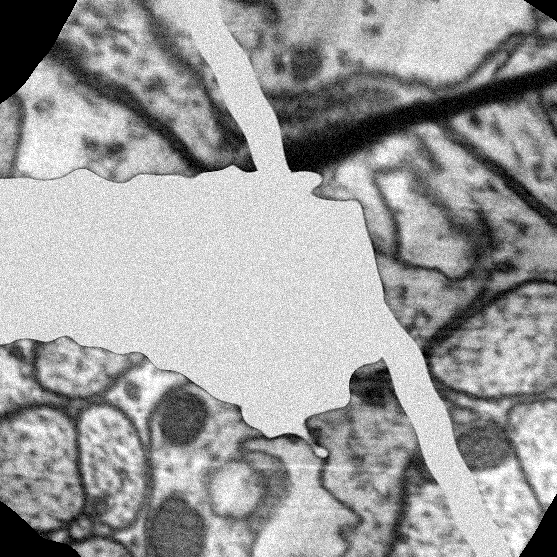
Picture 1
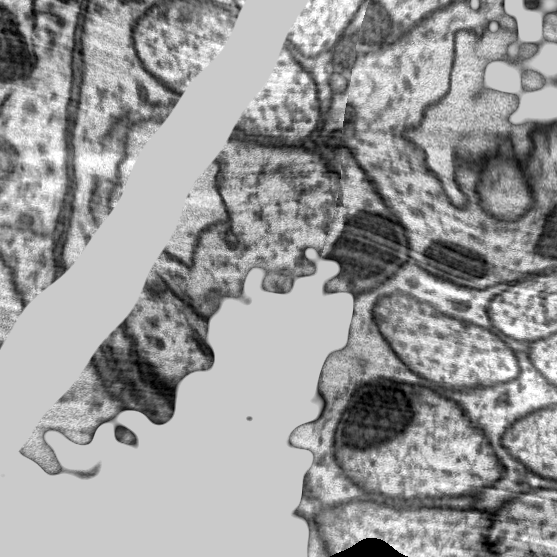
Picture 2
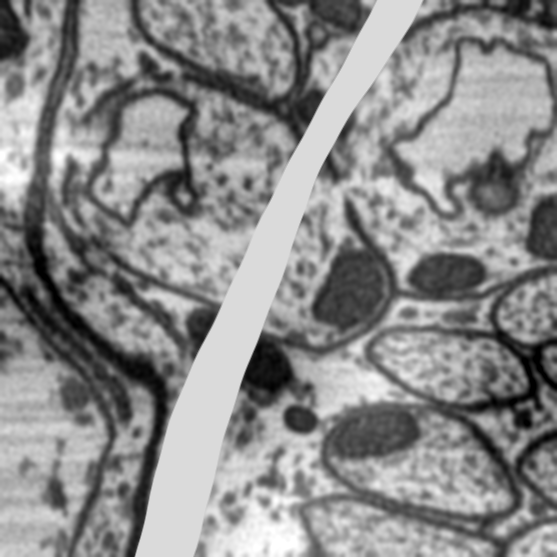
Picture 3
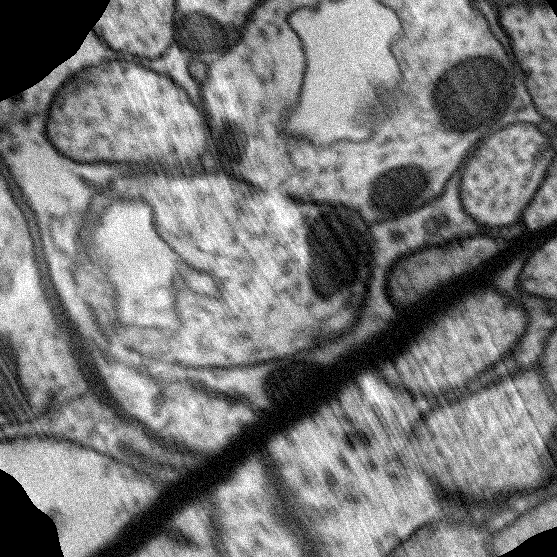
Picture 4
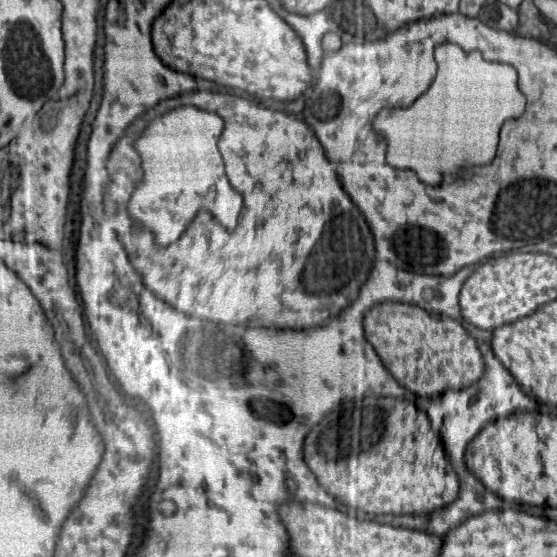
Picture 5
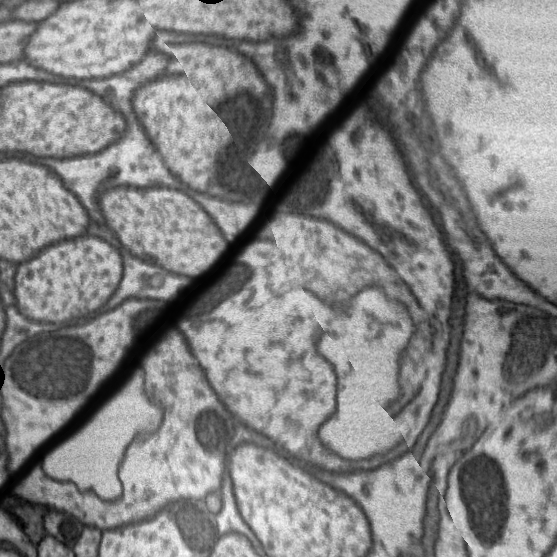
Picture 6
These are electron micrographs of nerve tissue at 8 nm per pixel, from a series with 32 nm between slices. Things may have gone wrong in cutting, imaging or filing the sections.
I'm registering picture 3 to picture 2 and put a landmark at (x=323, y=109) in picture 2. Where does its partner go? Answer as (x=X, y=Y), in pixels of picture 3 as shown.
(x=303, y=68)

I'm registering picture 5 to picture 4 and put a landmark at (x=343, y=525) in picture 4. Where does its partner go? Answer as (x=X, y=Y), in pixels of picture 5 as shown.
(x=188, y=521)

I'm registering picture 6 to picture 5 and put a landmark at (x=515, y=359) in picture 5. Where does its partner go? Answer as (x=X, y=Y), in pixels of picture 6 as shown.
(x=61, y=201)

